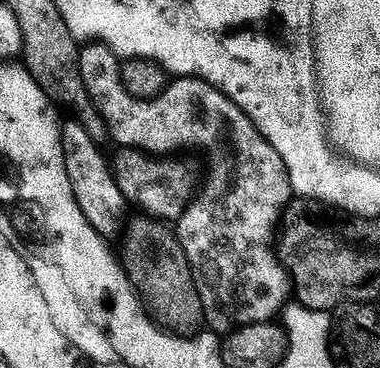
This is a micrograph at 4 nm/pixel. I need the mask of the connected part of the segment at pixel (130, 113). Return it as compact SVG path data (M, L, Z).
M87 40L79 46L79 75L85 84L85 92L89 92L89 100L105 120L110 141L115 141L114 145L119 148L132 146L135 150L145 150L156 156L179 152L175 150L182 146L200 146L211 157L211 175L203 191L201 186L173 226L191 265L195 287L203 305L203 322L211 325L208 327L212 331L226 332L237 326L274 319L284 309L283 301L289 298L287 271L279 265L276 255L267 251L267 233L271 225L273 230L283 207L293 197L281 156L277 156L273 144L269 144L269 140L257 132L253 120L249 120L249 116L245 116L245 112L241 112L233 100L205 80L175 76L157 96L129 96L119 82L120 61L118 54L98 40Z

